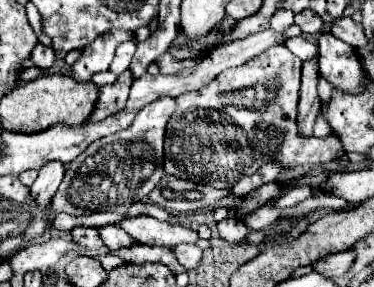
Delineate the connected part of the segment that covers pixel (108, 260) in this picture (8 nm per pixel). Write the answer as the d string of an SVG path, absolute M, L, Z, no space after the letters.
M113 254L99 255L99 256L96 256L95 258L100 260L102 266L107 271L110 271L111 269L116 268L125 263L124 259L121 259L121 257Z

